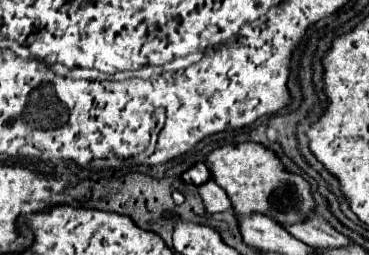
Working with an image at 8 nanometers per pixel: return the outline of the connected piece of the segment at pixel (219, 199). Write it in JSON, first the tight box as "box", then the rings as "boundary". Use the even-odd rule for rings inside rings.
{"box":[200,179,232,211],"boundary":[[[212,179],[200,187],[200,195],[202,195],[204,205],[208,205],[210,211],[226,211],[226,209],[232,207],[226,191],[222,187],[218,187]]]}

